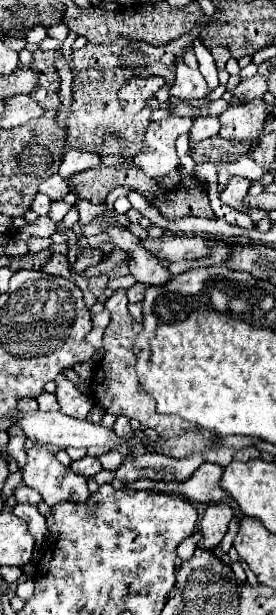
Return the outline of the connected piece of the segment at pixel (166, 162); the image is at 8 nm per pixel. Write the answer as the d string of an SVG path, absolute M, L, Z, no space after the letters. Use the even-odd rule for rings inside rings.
M167 116L163 120L151 122L143 138L143 152L139 152L133 162L151 178L165 176L179 166L175 140L179 134L189 132L191 124L191 118L179 116Z

